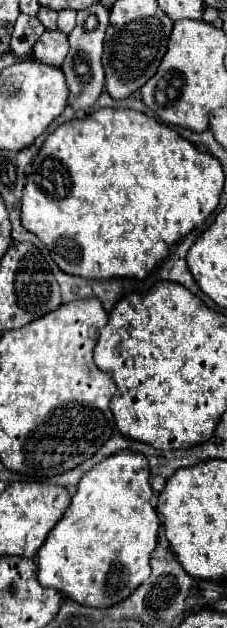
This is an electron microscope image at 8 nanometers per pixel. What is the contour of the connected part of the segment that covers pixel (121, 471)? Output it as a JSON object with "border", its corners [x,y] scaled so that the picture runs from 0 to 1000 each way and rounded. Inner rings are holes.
{"border":[[[515,721],[454,731],[357,760],[304,811],[163,881],[163,922],[189,935],[233,935],[295,954],[374,967],[498,967],[559,954],[665,916],[656,890],[709,830],[665,798],[674,779],[656,772],[656,756],[665,750],[630,725]]]}

